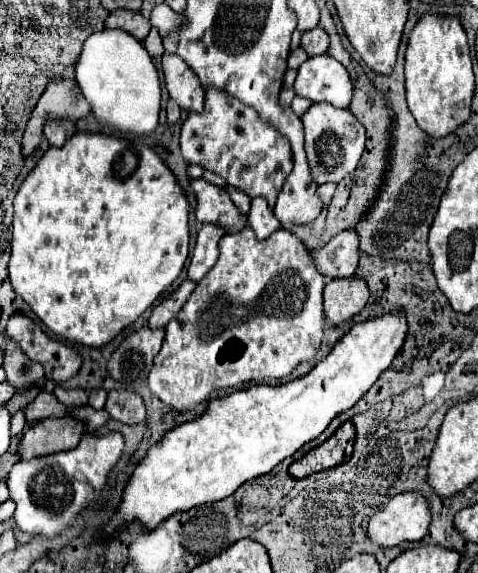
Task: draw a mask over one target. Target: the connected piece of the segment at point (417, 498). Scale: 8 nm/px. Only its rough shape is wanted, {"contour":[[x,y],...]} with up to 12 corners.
{"contour":[[418,490],[396,494],[368,524],[382,546],[422,540],[432,522]]}

